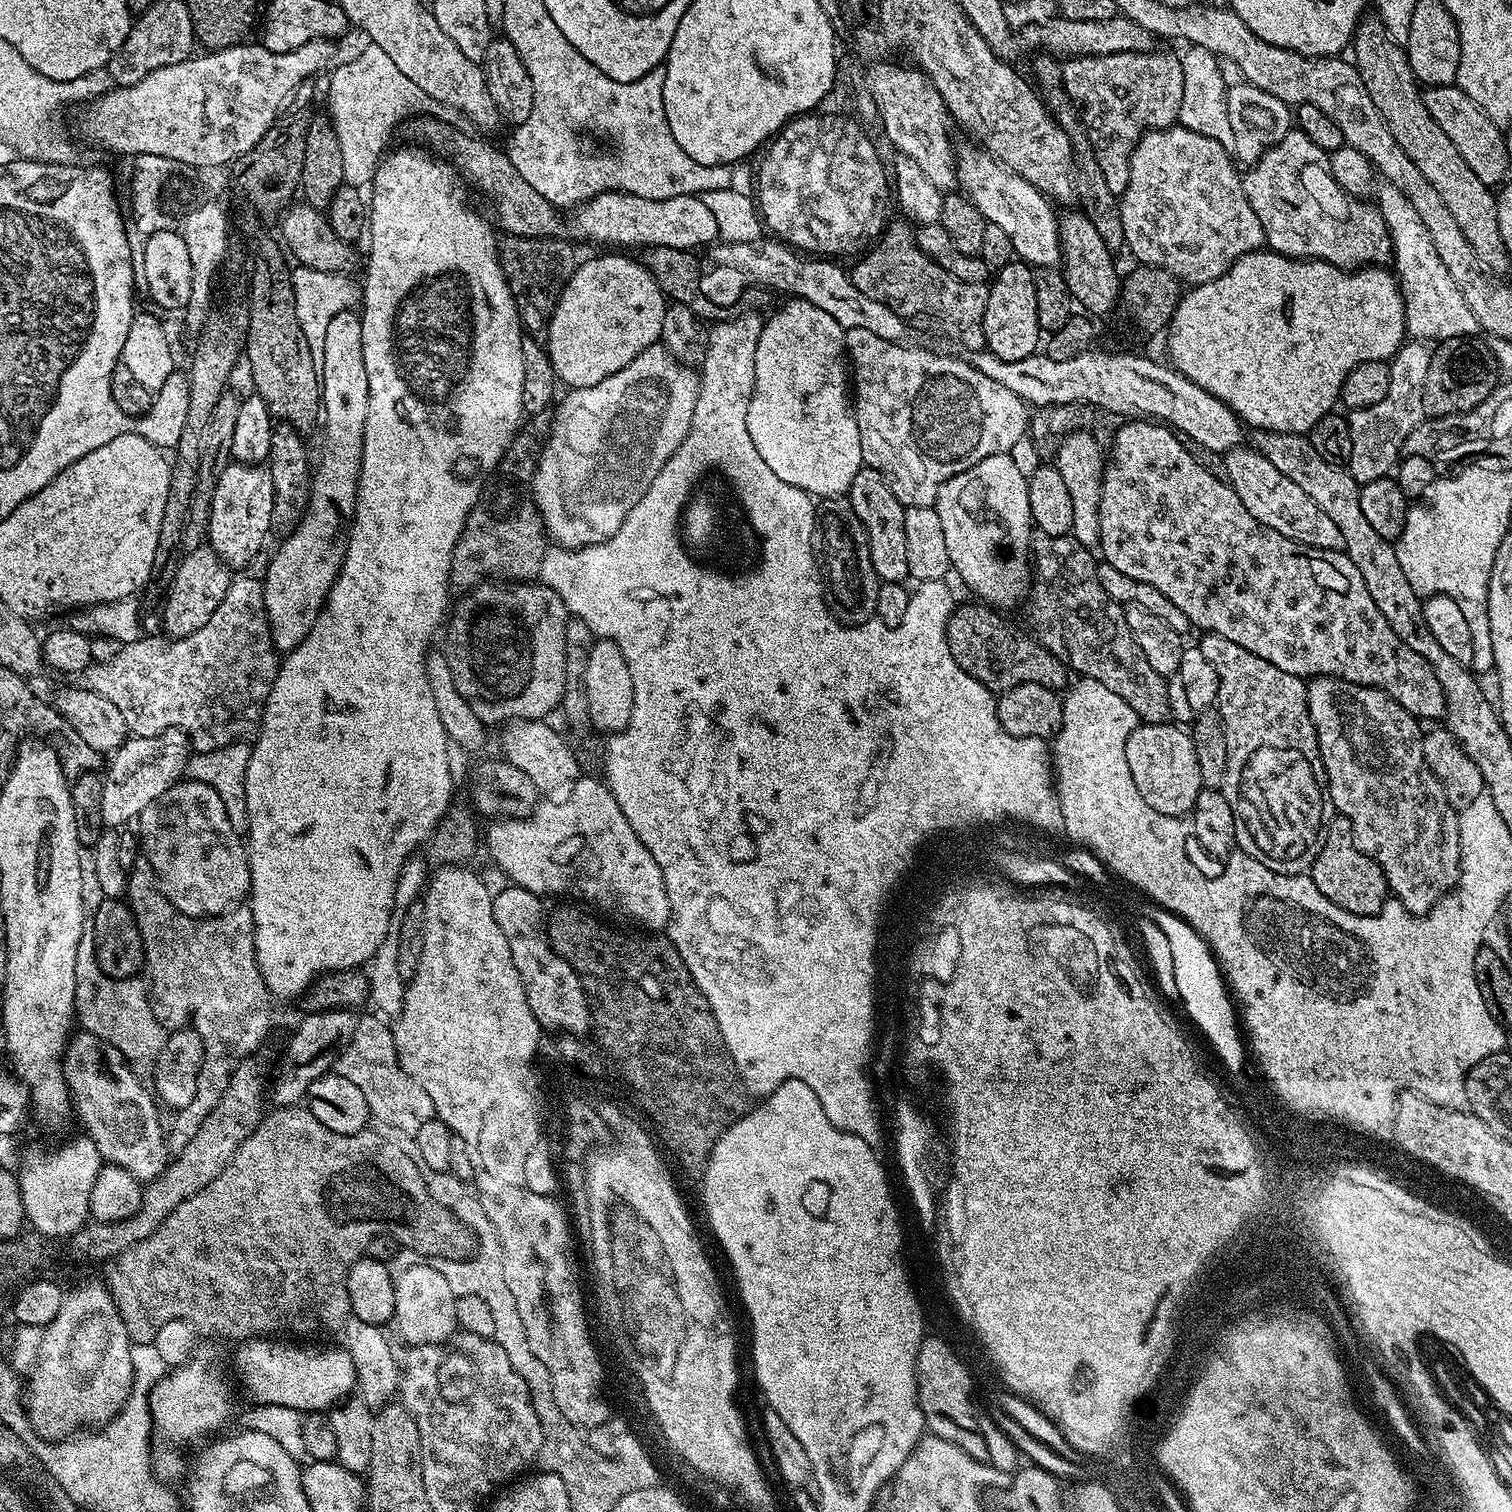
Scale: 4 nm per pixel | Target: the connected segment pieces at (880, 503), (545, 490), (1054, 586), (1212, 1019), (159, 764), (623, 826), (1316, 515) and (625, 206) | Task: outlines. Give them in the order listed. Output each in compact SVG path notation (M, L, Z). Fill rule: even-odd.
M861 466L858 474L854 474L854 482L846 493L846 499L854 506L854 514L858 514L868 535L870 562L874 562L874 570L885 584L899 584L909 579L904 525L905 505L900 504L900 498L890 490L882 473L867 466Z
M657 342L646 350L642 350L642 354L638 354L638 358L634 358L634 362L630 362L630 366L620 368L618 374L610 374L610 378L602 378L602 382L598 382L598 386L573 388L565 393L565 396L563 393L559 397L558 403L555 405L552 430L544 442L540 461L532 476L532 500L540 512L547 539L553 545L577 549L595 544L607 544L614 534L618 534L622 522L626 522L626 514L630 514L630 510L634 510L634 506L638 506L638 502L642 502L642 494L646 494L646 490L650 490L654 478L658 478L662 466L666 466L666 462L672 457L674 450L678 450L678 446L682 446L682 438L686 438L686 434L692 428L694 406L698 402L700 393L700 377L695 367L681 364L668 352L663 343Z
M1040 532L1033 537L1030 552L1032 581L1028 618L1036 639L1065 661L1073 673L1089 676L1114 690L1134 710L1137 721L1165 723L1173 715L1168 680L1146 662L1142 646L1134 642L1134 634L1126 622L1125 605L1114 602L1102 590L1093 549L1082 546L1071 534L1052 536Z
M1159 906L1149 907L1146 917L1150 922L1154 922L1166 934L1167 941L1171 945L1171 956L1174 957L1174 975L1180 995L1179 1003L1184 1004L1188 1011L1189 1021L1193 1025L1204 1024L1204 1032L1216 1040L1216 1048L1224 1052L1224 1060L1236 1068L1240 1064L1240 1044L1236 1044L1236 1034L1241 1031L1238 1023L1238 1012L1234 1007L1233 997L1230 989L1221 973L1219 963L1208 948L1208 944L1199 936L1189 924L1172 912ZM1232 1004L1233 1008L1232 1009ZM1236 1011L1236 1012L1235 1012Z
M166 728L159 732L154 738L142 738L141 736L132 736L124 741L115 752L111 753L108 764L108 772L103 773L104 785L102 786L102 822L112 830L119 829L127 825L127 820L135 821L166 790L170 790L185 775L188 767L188 758L190 755L190 741L185 732L179 728Z
M586 776L571 785L572 800L560 800L555 804L552 798L548 798L545 804L544 801L537 803L530 818L501 819L500 828L492 832L493 838L500 840L500 848L493 850L491 863L498 865L515 887L530 890L541 898L577 896L580 900L593 900L598 907L641 924L644 927L641 929L667 929L672 918L670 898L666 894L662 870L658 870L658 862L654 862L654 854L642 846L630 822L626 822L626 814L622 814L622 806L618 806L607 783Z
M1252 446L1234 448L1223 453L1223 457L1227 483L1231 484L1238 498L1242 498L1242 506L1246 506L1246 510L1250 510L1250 514L1254 514L1258 522L1278 530L1278 534L1299 544L1343 549L1344 539L1342 530L1338 530L1338 522L1334 522L1326 514L1326 510L1322 510L1322 506L1318 506L1318 502L1314 502L1314 498L1310 498L1310 494L1306 494L1302 486L1298 486L1298 482L1290 482L1290 478L1286 478L1282 470L1278 470L1278 466L1270 462L1270 458L1266 458Z
M611 190L596 192L591 198L575 209L576 228L588 240L597 240L600 244L621 244L621 249L636 248L644 244L654 247L674 247L696 250L699 244L717 243L720 231L714 214L706 210L706 202L699 195L679 196L655 200L638 198L629 192Z

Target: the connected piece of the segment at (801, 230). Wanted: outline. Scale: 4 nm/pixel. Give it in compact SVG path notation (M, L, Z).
M812 111L793 117L773 137L760 168L759 166L757 167L756 202L761 219L765 227L767 229L769 227L777 235L775 236L777 239L780 239L793 249L816 256L839 256L838 254L850 254L856 251L856 253L859 253L864 250L862 249L864 246L867 245L866 247L869 247L885 229L887 214L880 212L880 210L870 210L870 206L866 206L866 200L870 197L869 194L850 194L850 128L852 128L852 124L848 124L848 120L828 120L828 116L822 116L822 120L818 120Z

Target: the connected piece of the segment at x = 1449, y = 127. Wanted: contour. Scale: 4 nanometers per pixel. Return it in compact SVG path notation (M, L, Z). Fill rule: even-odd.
M1459 86L1430 88L1429 92L1427 89L1423 93L1423 97L1426 110L1430 110L1434 122L1442 126L1446 138L1450 138L1454 146L1458 146L1458 154L1466 158L1466 166L1470 166L1470 170L1474 170L1474 174L1478 174L1478 178L1482 178L1484 184L1499 185L1505 179L1503 176L1508 172L1508 160L1510 160L1501 125L1493 122L1491 116L1487 116L1484 109L1479 108Z

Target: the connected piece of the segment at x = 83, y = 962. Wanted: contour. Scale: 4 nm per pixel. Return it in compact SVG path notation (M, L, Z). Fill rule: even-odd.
M88 934L81 938L78 954L76 955L76 1016L78 1017L79 1027L83 1031L94 1034L98 1039L103 1040L105 1044L122 1050L128 1064L138 1074L144 1074L147 1068L149 1071L155 1065L166 1039L166 1029L163 1024L158 1022L158 1018L150 1006L147 983L140 978L115 980L107 976L98 966L96 947L91 935Z

